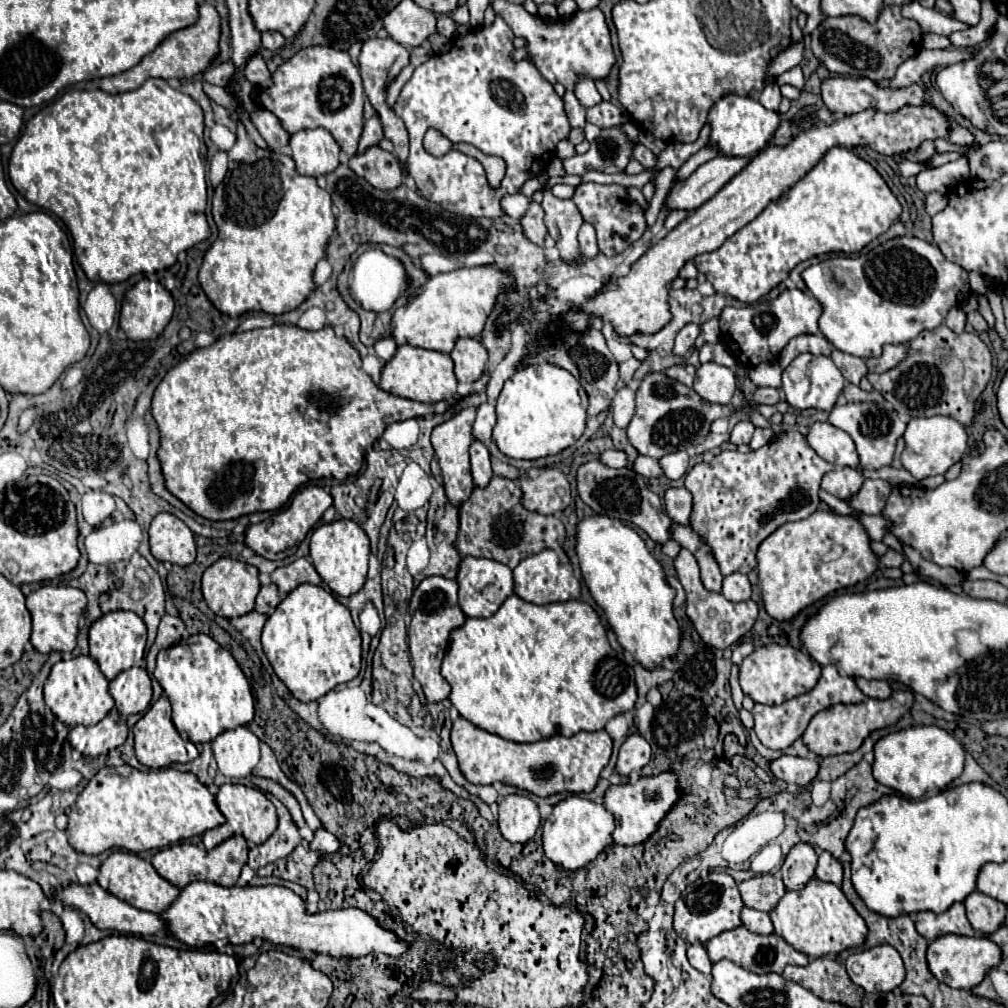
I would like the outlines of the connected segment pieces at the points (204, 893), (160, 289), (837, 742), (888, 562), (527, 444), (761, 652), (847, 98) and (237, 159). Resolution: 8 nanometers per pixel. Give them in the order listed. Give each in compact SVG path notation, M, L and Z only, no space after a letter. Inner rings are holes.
M191 881L159 915L165 919L167 933L193 949L221 949L225 945L251 943L255 937L261 937L275 945L309 949L333 957L363 957L369 953L401 957L407 951L403 941L385 931L377 919L369 917L361 909L339 909L307 915L301 897L279 885L221 887L207 881Z
M141 279L121 305L119 327L133 341L155 339L163 333L175 311L171 293L157 281Z
M895 691L889 699L883 699L883 701L865 697L865 701L859 705L833 705L829 709L819 711L809 721L809 725L803 733L803 743L811 753L815 753L819 757L857 751L873 731L897 723L911 709L911 705L913 705L911 691Z
M889 549L889 551L881 557L881 563L883 563L885 567L901 567L903 561L905 561L905 555L899 553L899 551L893 551L893 549Z
M537 363L517 371L505 381L497 401L493 439L501 453L513 459L541 459L571 447L585 431L587 395L579 381L553 363Z
M777 643L755 649L751 655L743 659L739 669L741 669L739 681L743 693L761 705L781 705L797 695L807 693L815 687L821 675L821 665L815 659L811 659L811 655L791 645L777 645Z
M849 77L823 81L821 95L823 95L823 103L831 111L837 111L841 115L855 115L855 113L861 113L865 109L877 109L877 111L883 111L883 113L893 113L893 111L899 111L905 105L915 105L915 107L919 105L919 107L923 107L927 103L925 93L923 93L923 89L917 83L909 85L909 87L893 89L893 87L881 87L875 81L871 81L871 79L857 79L855 81L855 79L849 79Z
M237 121L237 141L229 149L229 173L223 183L217 185L213 195L213 219L219 235L203 257L199 283L209 301L221 313L231 317L245 315L249 311L281 315L297 309L315 291L313 273L317 263L325 257L329 237L335 231L331 197L313 177L299 175L295 161L289 155L259 149L241 121Z

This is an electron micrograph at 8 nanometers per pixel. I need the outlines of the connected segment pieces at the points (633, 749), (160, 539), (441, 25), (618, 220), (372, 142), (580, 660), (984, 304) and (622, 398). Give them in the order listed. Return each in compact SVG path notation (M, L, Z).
M633 733L621 745L615 769L619 775L629 775L631 771L643 769L649 761L651 761L651 745L647 743L645 737L641 737L639 733Z
M159 513L149 527L149 545L157 561L191 565L197 557L191 529L171 513Z
M439 15L439 17L437 17L437 29L439 29L441 35L453 37L453 35L455 35L455 29L457 29L457 23L455 23L453 17L449 17L449 15Z
M581 183L575 189L575 205L581 211L581 217L591 223L597 231L597 241L599 241L599 249L601 253L605 253L607 257L619 255L623 253L629 245L633 245L647 229L645 223L645 211L639 207L639 203L635 203L629 193L627 187L623 185L599 185L599 183Z
M373 115L369 121L365 121L365 127L363 127L363 135L361 135L361 141L359 141L359 155L361 151L367 151L369 147L375 147L379 145L383 139L383 129L381 129L381 121L377 115Z
M511 595L491 617L469 617L463 627L451 631L441 675L451 685L449 701L461 717L479 729L517 743L535 743L553 735L571 737L579 731L599 731L615 715L631 711L637 701L633 667L621 655L615 655L597 611L577 599L535 605L523 601L519 595Z
M975 293L975 297L977 297L977 303L979 303L979 313L985 317L985 321L989 323L989 327L993 327L995 317L993 317L993 313L991 313L991 309L989 309L989 301L985 299L983 293Z
M623 387L617 391L615 399L611 401L611 409L613 409L613 419L615 425L625 429L629 425L629 421L635 415L635 391L629 387Z

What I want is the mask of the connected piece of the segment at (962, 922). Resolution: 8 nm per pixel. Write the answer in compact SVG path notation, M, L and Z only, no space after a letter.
M955 903L945 913L921 911L915 915L915 927L917 927L917 933L923 935L927 941L939 939L941 935L947 935L947 933L975 935L971 923L965 917L963 903Z

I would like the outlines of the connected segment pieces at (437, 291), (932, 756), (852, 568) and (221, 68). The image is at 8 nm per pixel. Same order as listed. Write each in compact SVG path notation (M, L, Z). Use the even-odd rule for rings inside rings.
M493 265L455 269L431 277L421 293L399 307L393 315L393 339L397 345L415 345L441 353L453 351L453 343L461 337L481 335L485 321L497 305L499 293L509 287L513 279Z
M931 725L903 729L899 733L891 733L875 743L875 761L873 761L873 777L893 791L919 801L929 791L939 791L947 787L953 779L963 773L965 749L961 743L949 735L947 731Z
M817 509L807 519L801 519L795 523L785 523L775 533L771 533L759 545L759 551L757 551L757 571L759 571L759 587L761 587L763 605L765 605L765 611L777 621L791 621L805 607L827 597L829 593L867 581L877 571L877 567L879 567L879 557L871 549L871 539L867 535L865 527L855 517L843 517L843 515L835 515L831 511L823 511L823 509ZM833 545L843 547L843 557L839 557L835 561L825 561L823 557L833 549Z
M223 63L223 65L213 65L203 73L203 81L213 83L213 85L227 85L227 79L233 75L235 67L233 63Z

